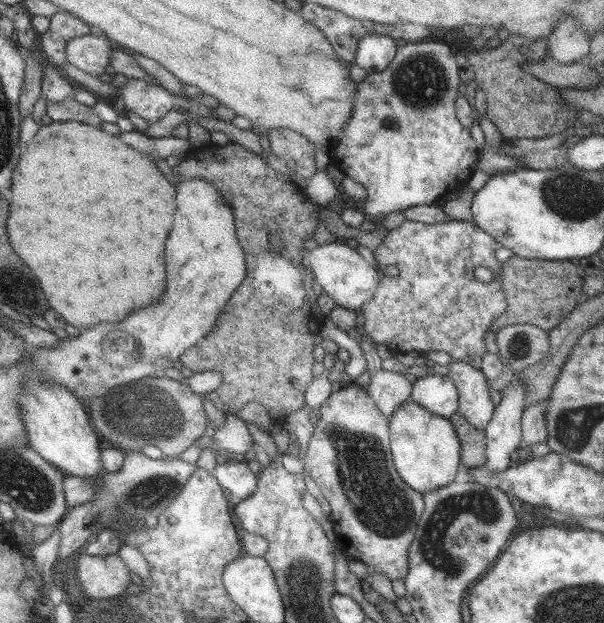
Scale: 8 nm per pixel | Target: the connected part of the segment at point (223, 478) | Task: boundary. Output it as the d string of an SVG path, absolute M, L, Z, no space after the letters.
M228 461L216 465L212 476L218 486L228 491L228 495L236 501L242 502L256 491L257 474L248 469L246 461Z

